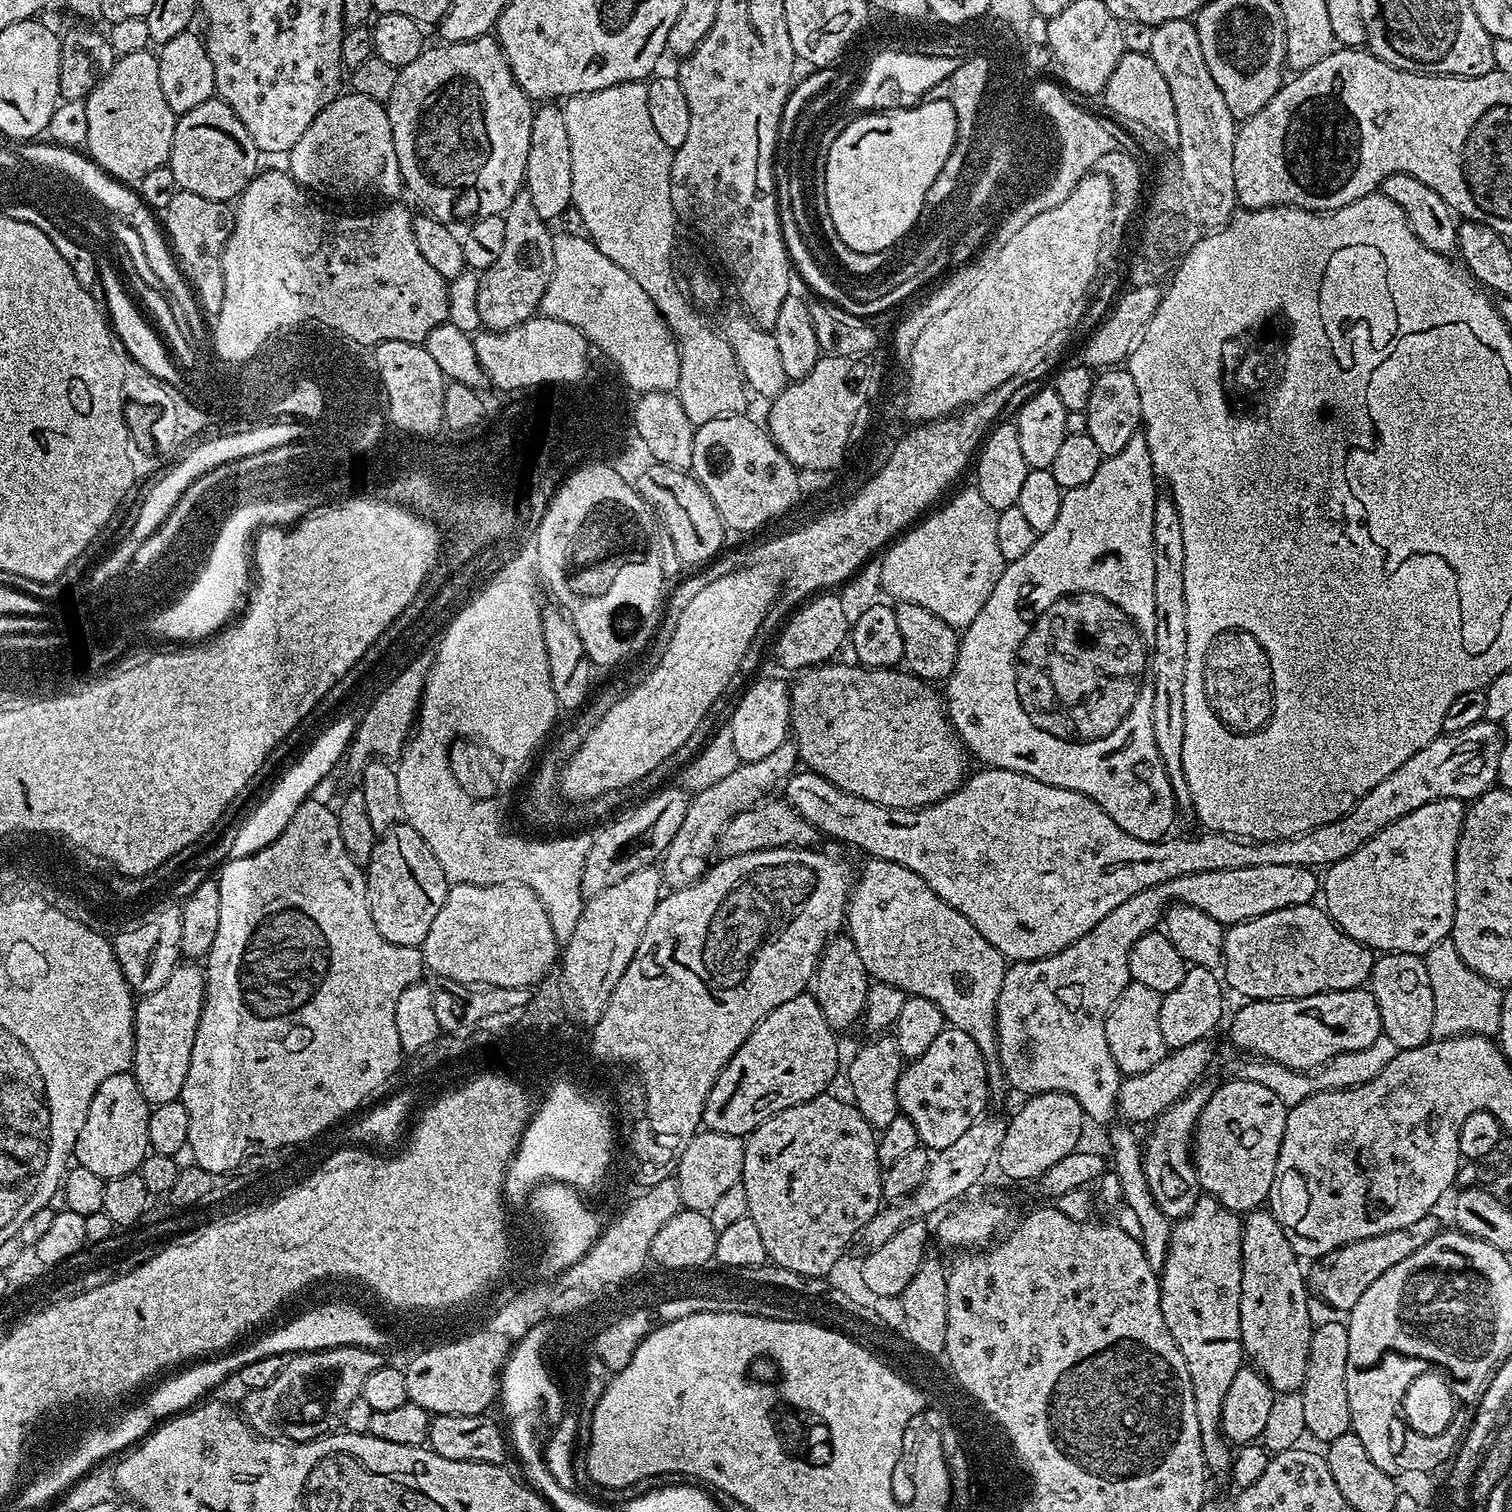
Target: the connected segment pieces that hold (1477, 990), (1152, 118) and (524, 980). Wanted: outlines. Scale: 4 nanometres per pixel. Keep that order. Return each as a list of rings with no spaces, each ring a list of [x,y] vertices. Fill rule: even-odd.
[[[1451,942],[1435,944],[1429,952],[1423,953],[1422,959],[1426,966],[1426,974],[1430,974],[1430,990],[1434,990],[1433,1037],[1495,1037],[1502,1022],[1503,991],[1472,970]]]
[[[1125,52],[1118,66],[1114,66],[1110,82],[1106,82],[1103,100],[1118,119],[1133,124],[1150,139],[1160,144],[1178,145],[1178,114],[1174,114],[1174,98],[1170,98],[1170,86],[1166,86],[1166,78],[1162,78],[1162,70],[1158,70],[1151,56]]]
[[[452,884],[448,889],[448,897],[438,910],[438,918],[430,925],[430,934],[426,934],[422,945],[424,962],[429,973],[437,972],[445,976],[445,981],[455,981],[460,985],[487,986],[489,988],[529,988],[539,985],[549,974],[548,967],[555,965],[558,960],[558,942],[554,938],[554,930],[550,926],[550,918],[542,906],[542,902],[534,895],[525,884]]]

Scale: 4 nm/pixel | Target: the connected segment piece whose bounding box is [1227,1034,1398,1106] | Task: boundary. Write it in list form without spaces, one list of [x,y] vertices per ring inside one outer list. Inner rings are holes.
[[[1381,1034],[1374,1042],[1370,1042],[1370,1046],[1362,1050],[1350,1050],[1346,1054],[1338,1054],[1334,1059],[1326,1061],[1321,1068],[1311,1072],[1299,1072],[1263,1058],[1248,1058],[1244,1059],[1248,1061],[1234,1061],[1229,1066],[1227,1075],[1234,1080],[1258,1082],[1258,1086],[1266,1086],[1266,1090],[1274,1090],[1274,1094],[1282,1098],[1285,1106],[1291,1106],[1301,1104],[1303,1100],[1310,1098],[1313,1092],[1337,1088],[1357,1088],[1359,1084],[1369,1084],[1393,1060],[1397,1051],[1398,1049],[1390,1042],[1390,1038]]]

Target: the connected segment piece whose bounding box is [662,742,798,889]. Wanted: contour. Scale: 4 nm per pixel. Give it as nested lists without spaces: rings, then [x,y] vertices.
[[[785,742],[770,754],[766,754],[766,758],[755,760],[752,764],[740,762],[734,772],[726,775],[726,778],[722,778],[706,790],[695,793],[691,797],[692,805],[685,810],[684,814],[682,813],[680,829],[662,853],[663,883],[672,884],[668,886],[677,889],[699,880],[710,867],[710,861],[716,852],[716,841],[719,840],[720,832],[726,827],[728,821],[744,809],[753,807],[763,797],[760,795],[767,788],[775,786],[776,780],[787,781],[797,768],[796,745]]]

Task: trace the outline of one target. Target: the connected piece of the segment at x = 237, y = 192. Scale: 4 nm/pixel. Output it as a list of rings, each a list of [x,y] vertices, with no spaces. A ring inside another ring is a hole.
[[[213,98],[194,106],[194,110],[183,113],[177,119],[167,167],[172,169],[174,182],[179,191],[202,194],[202,198],[211,200],[232,202],[243,194],[246,186],[258,174],[256,156],[258,157],[258,149],[254,138],[250,138],[250,130],[246,130],[246,126],[238,122],[238,114],[234,114],[230,106],[226,106],[219,98]]]

